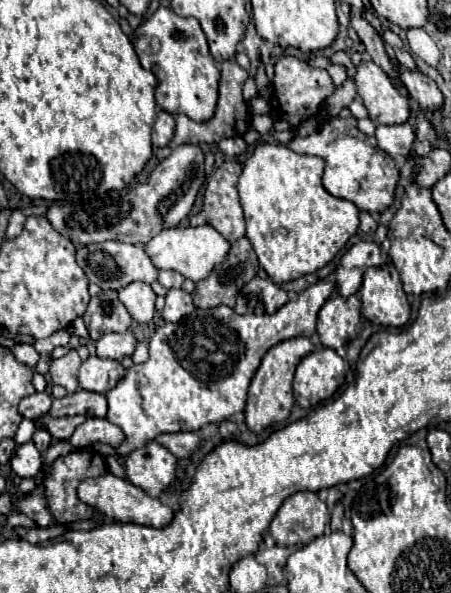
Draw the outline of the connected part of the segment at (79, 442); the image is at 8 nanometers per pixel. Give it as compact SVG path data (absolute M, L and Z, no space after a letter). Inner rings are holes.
M89 418L87 422L83 422L81 426L75 428L69 442L73 448L85 448L95 442L105 442L105 444L117 448L123 440L125 440L125 434L123 434L123 430L119 430L119 426L115 426L107 420L101 420L101 418Z

